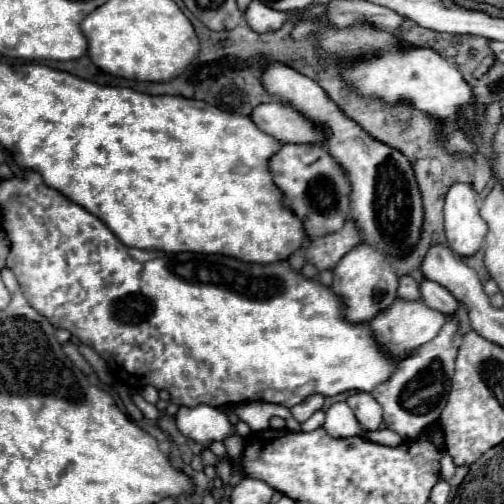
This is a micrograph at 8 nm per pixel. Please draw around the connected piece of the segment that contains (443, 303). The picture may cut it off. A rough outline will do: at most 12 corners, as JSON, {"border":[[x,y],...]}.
{"border":[[422,281],[426,307],[442,311],[446,319],[458,311],[452,293],[434,281]]}

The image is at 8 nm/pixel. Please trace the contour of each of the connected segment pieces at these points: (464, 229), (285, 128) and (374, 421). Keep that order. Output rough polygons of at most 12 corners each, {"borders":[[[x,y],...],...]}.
{"borders":[[[472,185],[446,193],[444,229],[450,249],[470,257],[488,227]],[[270,101],[250,119],[282,143],[320,143],[294,107]],[[370,393],[346,399],[364,431],[382,425],[382,407]]]}

